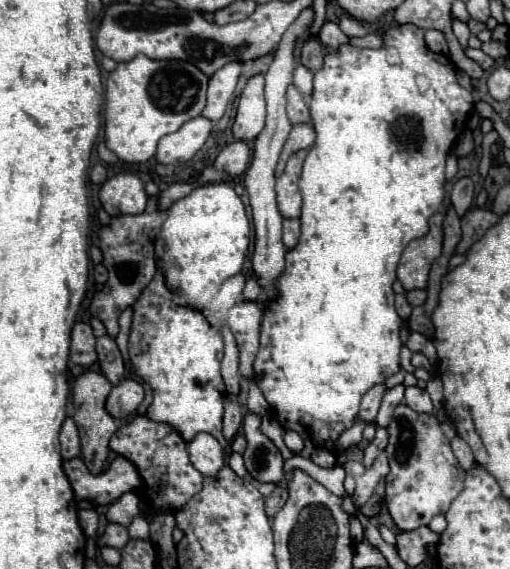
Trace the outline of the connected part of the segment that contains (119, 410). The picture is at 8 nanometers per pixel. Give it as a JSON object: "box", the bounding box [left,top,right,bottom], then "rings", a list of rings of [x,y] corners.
{"box":[106,378,144,420],"rings":[[[126,378],[118,386],[112,388],[112,392],[106,400],[106,410],[114,420],[122,420],[122,418],[134,414],[142,400],[144,400],[142,386],[136,380]]]}

